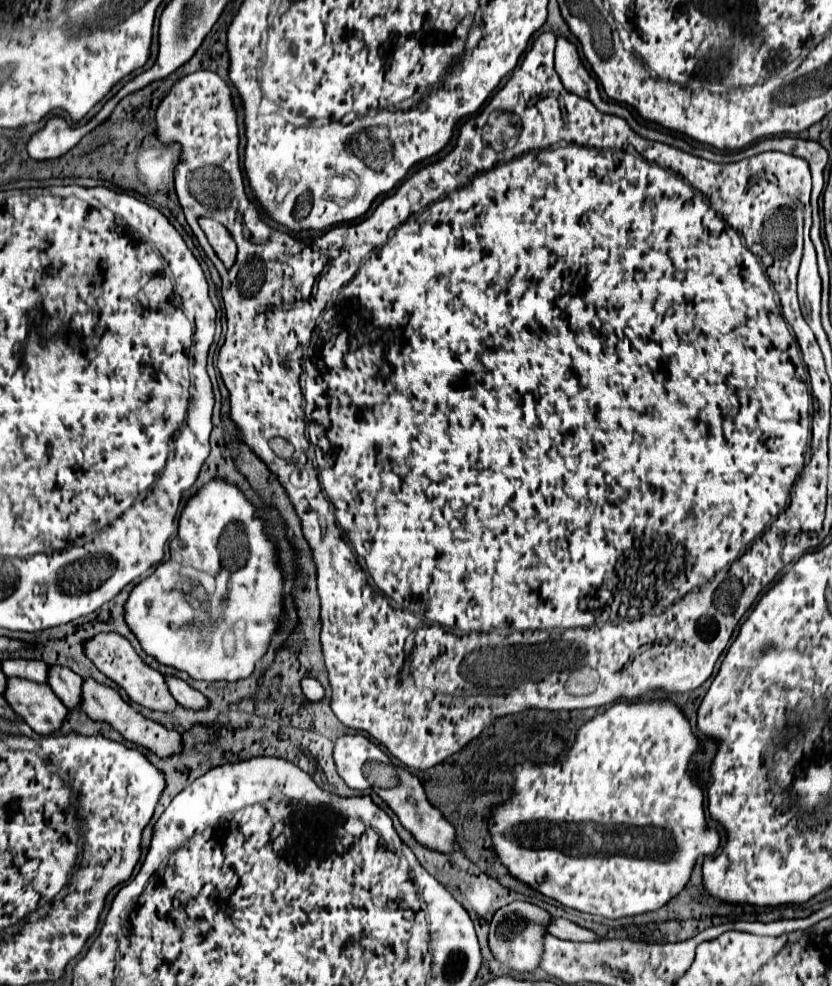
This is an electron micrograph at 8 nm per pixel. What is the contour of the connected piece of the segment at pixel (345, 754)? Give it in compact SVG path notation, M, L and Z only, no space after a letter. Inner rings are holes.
M342 735L334 743L334 763L338 775L350 789L366 791L368 781L362 775L362 765L366 761L390 763L390 757L380 751L372 741L364 735Z

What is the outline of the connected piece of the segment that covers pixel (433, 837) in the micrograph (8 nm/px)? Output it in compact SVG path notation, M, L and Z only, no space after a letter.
M400 769L400 785L390 787L390 789L378 789L376 791L378 797L398 815L400 823L426 847L440 851L440 853L450 853L452 851L452 843L454 843L454 827L442 817L442 813L432 807L426 799L426 793L422 789L420 779L408 771L408 769Z

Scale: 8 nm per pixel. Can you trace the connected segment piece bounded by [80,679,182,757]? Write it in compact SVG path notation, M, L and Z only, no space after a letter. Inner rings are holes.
M84 679L82 681L82 699L80 699L80 709L94 721L106 721L110 723L116 731L122 733L122 737L126 741L132 741L144 749L150 749L152 753L156 753L158 757L168 757L168 755L174 755L174 753L180 753L182 751L182 745L180 745L180 733L174 731L174 729L166 729L164 725L144 717L140 711L136 711L132 705L128 705L120 693L112 687L106 687L94 679Z

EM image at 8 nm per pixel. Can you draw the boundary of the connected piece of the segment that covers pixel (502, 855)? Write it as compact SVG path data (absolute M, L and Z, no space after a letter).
M652 699L652 701L634 701L634 703L615 703L602 714L594 716L577 732L574 744L568 749L565 757L558 763L532 764L526 755L518 753L514 757L514 767L506 765L506 769L514 775L510 799L494 805L492 817L488 821L488 833L492 839L492 847L500 863L509 870L516 881L528 885L544 897L554 899L556 903L576 909L580 913L598 915L606 921L616 921L622 917L634 917L650 911L658 911L670 899L674 899L690 881L692 869L700 857L714 855L720 847L720 835L716 829L708 827L704 817L704 781L696 781L690 775L690 761L696 753L702 753L704 747L700 739L692 733L692 727L684 715L684 711L672 699Z

